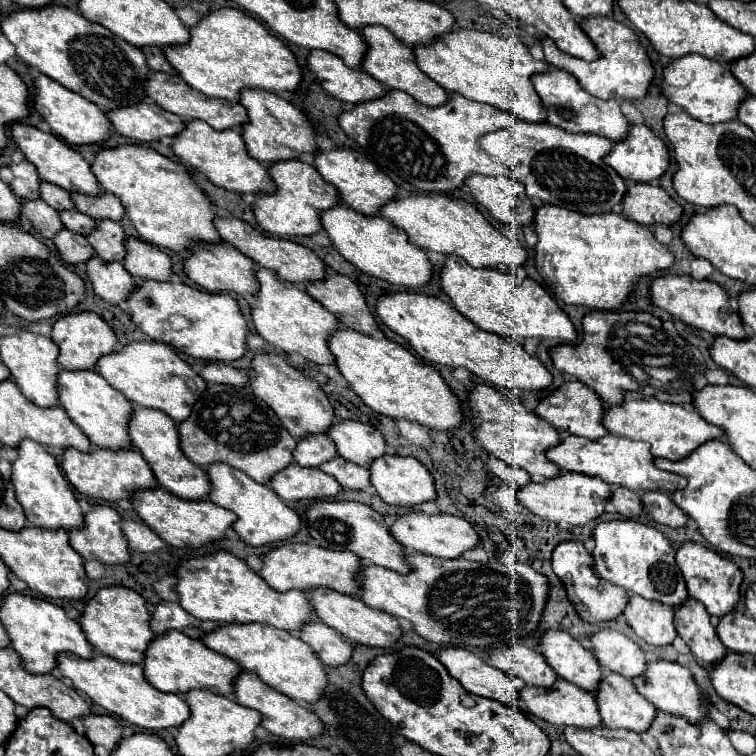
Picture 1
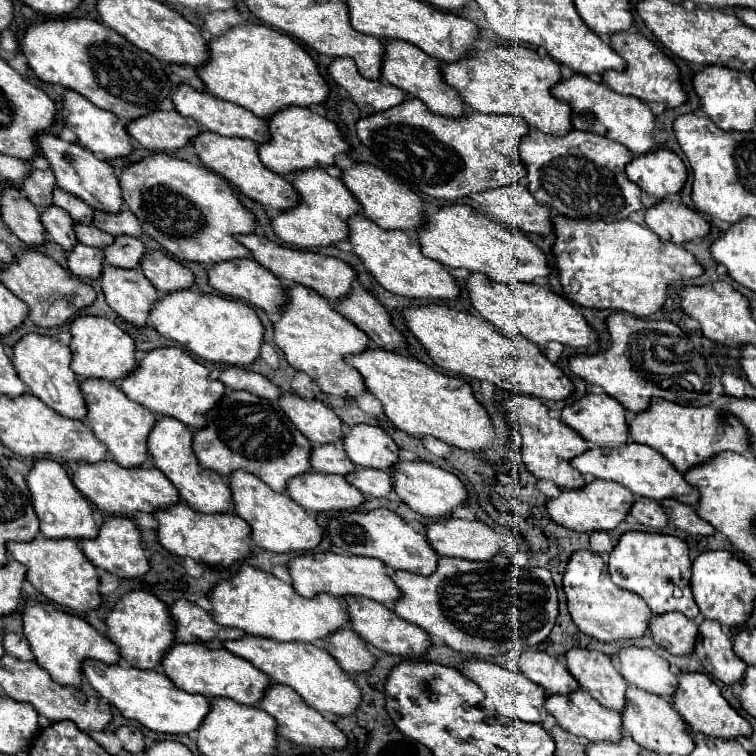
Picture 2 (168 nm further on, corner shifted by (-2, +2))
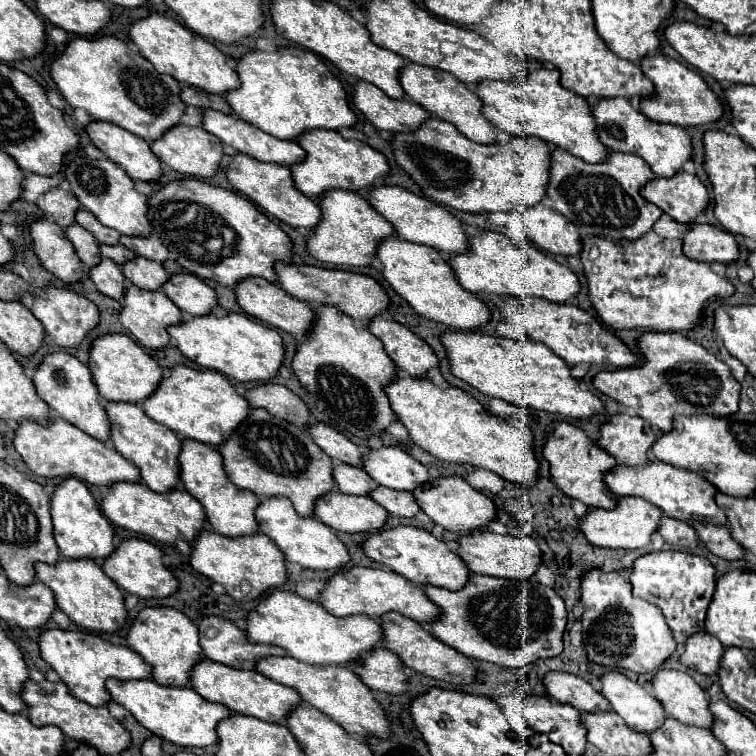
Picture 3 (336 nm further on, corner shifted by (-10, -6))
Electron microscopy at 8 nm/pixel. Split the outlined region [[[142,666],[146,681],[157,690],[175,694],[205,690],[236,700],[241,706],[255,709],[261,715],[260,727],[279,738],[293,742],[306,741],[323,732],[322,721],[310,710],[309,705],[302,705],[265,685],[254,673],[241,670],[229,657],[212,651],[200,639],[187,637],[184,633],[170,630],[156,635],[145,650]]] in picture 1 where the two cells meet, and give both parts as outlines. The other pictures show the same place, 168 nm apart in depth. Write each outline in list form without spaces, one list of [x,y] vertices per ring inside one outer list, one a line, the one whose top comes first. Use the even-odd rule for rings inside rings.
[[[175,630],[156,635],[149,642],[142,666],[146,681],[157,690],[175,694],[205,690],[232,700],[234,679],[242,671],[235,661],[212,651],[200,639],[187,637]]]
[[[242,670],[234,679],[233,693],[236,703],[260,713],[260,727],[265,728],[271,735],[297,742],[318,737],[323,732],[322,721],[310,710],[309,705],[302,705],[269,685],[265,685],[265,682],[254,673]]]

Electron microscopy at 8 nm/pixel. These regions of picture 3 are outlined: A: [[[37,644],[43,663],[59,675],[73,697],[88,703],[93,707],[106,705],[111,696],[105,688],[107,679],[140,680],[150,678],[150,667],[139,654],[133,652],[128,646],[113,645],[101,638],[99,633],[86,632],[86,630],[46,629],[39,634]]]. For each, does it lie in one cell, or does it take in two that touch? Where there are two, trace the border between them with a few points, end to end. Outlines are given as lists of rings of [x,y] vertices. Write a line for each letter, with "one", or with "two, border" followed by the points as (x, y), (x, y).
A: one

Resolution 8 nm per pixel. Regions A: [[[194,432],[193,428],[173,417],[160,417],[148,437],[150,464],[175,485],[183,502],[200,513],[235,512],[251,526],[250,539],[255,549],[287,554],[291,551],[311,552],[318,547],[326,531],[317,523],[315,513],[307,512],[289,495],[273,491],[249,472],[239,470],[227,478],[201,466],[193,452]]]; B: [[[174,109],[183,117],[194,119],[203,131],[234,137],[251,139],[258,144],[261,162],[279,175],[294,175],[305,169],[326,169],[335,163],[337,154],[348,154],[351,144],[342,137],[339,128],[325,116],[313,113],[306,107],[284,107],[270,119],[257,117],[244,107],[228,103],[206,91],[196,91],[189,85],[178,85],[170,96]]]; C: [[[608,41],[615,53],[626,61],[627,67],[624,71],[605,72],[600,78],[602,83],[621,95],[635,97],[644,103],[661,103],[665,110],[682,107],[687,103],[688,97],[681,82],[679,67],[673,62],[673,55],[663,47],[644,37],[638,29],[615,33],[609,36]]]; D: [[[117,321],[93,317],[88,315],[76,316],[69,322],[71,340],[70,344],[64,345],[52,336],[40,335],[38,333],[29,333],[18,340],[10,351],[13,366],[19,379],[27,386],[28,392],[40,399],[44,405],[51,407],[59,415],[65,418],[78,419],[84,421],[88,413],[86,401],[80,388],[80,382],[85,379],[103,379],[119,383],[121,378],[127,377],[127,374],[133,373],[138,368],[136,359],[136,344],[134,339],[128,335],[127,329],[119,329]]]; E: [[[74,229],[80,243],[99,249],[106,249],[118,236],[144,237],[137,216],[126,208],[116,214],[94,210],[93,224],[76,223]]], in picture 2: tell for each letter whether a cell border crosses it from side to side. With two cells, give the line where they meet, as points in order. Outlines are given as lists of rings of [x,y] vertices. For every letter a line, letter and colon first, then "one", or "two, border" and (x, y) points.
A: two, border (228, 478), (231, 495), (234, 511)
B: two, border (268, 120), (269, 139), (258, 146)
C: one
D: two, border (68, 345), (71, 354), (69, 367), (80, 381)
E: two, border (91, 224), (105, 232), (109, 232), (114, 237)

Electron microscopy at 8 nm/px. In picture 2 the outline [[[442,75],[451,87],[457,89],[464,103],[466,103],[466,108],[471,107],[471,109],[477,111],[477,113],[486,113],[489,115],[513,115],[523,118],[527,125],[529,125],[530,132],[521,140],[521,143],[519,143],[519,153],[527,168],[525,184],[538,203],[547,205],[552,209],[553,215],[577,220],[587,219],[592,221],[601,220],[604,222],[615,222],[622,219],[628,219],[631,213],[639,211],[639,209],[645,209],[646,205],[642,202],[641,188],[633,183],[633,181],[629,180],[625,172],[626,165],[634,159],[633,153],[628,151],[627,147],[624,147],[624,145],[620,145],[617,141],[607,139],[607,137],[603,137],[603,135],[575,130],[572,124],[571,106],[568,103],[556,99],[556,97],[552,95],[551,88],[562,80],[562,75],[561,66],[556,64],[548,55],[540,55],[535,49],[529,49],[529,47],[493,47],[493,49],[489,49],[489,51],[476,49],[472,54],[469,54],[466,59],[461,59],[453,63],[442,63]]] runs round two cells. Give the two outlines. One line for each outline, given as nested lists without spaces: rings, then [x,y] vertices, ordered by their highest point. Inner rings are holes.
[[[493,47],[489,51],[474,50],[466,59],[442,63],[445,81],[461,95],[466,108],[489,115],[513,115],[523,118],[530,129],[554,136],[572,130],[572,109],[556,99],[551,88],[562,80],[561,66],[548,55],[540,55],[529,47]]]
[[[573,128],[564,136],[554,136],[530,129],[519,143],[519,153],[527,168],[525,178],[527,189],[538,203],[550,207],[553,215],[577,220],[615,222],[628,219],[631,213],[646,207],[642,202],[641,188],[629,180],[625,172],[626,165],[634,159],[633,153],[624,145],[607,139],[603,135]]]

